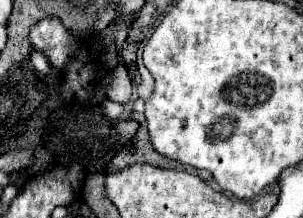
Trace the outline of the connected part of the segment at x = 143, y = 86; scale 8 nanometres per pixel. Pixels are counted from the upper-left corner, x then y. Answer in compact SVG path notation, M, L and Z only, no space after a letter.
M142 43L140 44L136 60L138 72L141 76L140 93L138 93L138 95L140 95L140 99L148 101L148 99L150 99L150 95L152 95L152 93L154 92L155 82L151 73L143 64L142 48L144 46L145 45L143 45Z

